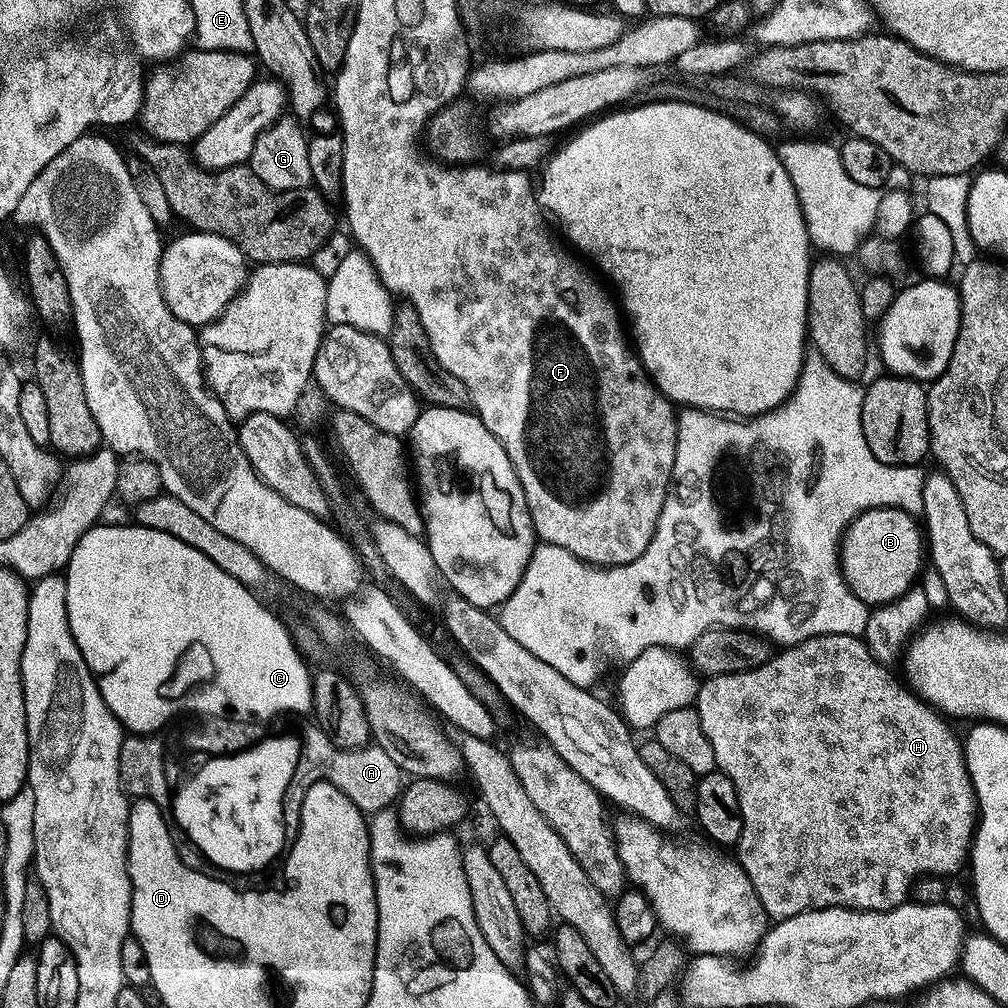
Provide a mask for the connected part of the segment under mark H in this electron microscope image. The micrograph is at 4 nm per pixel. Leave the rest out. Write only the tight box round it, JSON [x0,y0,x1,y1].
[694,634,978,922]

